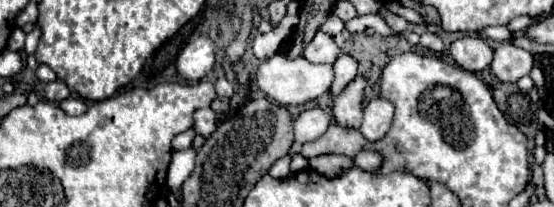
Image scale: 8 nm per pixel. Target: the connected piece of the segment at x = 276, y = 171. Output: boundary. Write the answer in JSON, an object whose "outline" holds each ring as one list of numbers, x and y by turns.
{"outline":[[286,155,286,157,278,159,278,161,270,167,268,175,270,175,270,177,274,177,274,179,284,179,284,177,288,177,288,175,290,175,288,165,290,165,290,155]]}

